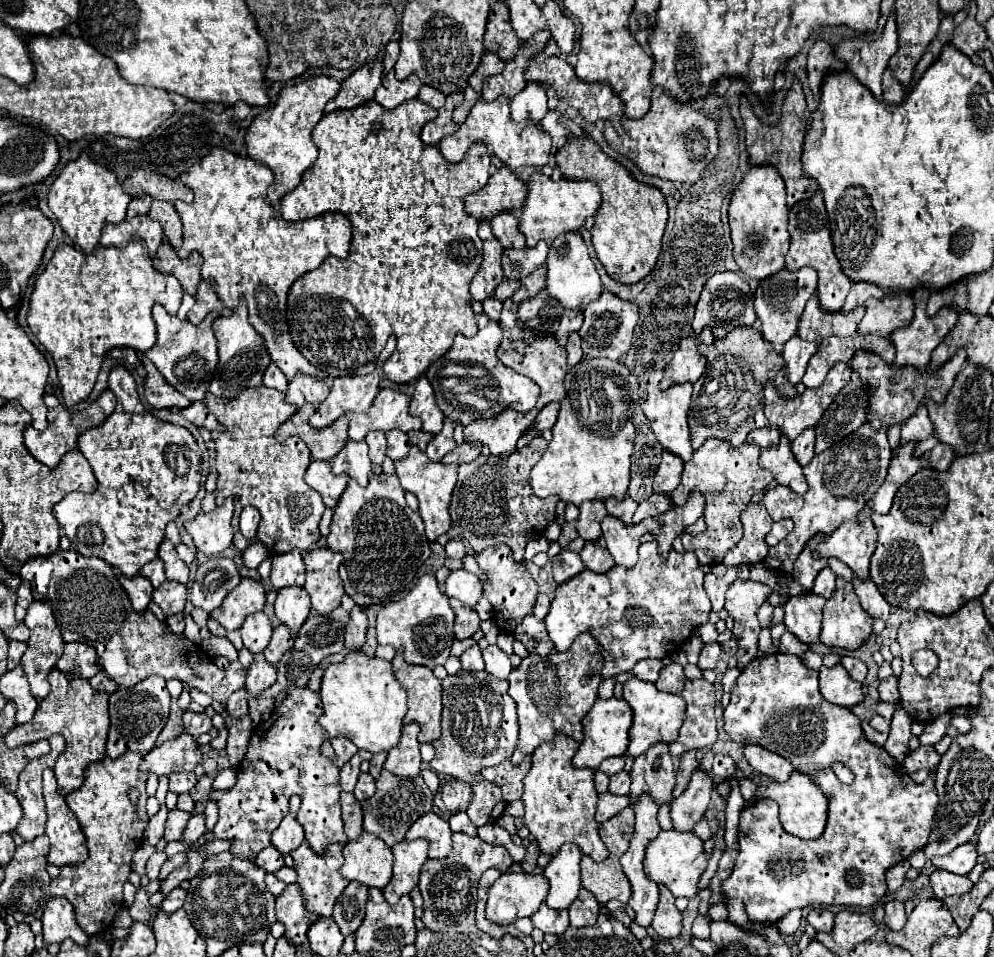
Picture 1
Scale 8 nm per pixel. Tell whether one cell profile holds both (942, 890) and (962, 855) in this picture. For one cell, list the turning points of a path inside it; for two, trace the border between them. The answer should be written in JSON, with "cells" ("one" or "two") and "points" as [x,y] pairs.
{"cells":"two","points":[[933,868],[947,870],[947,872],[953,872],[953,874],[960,874],[961,876],[967,875]]}

